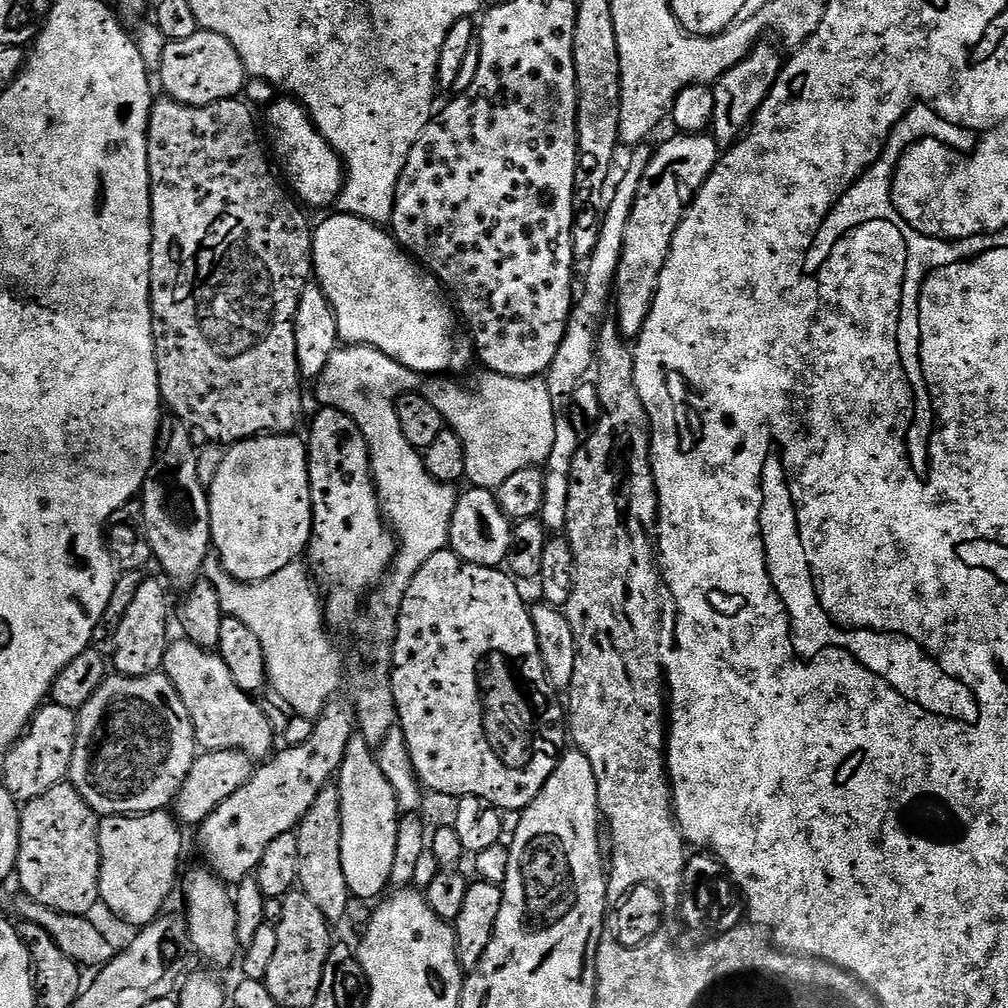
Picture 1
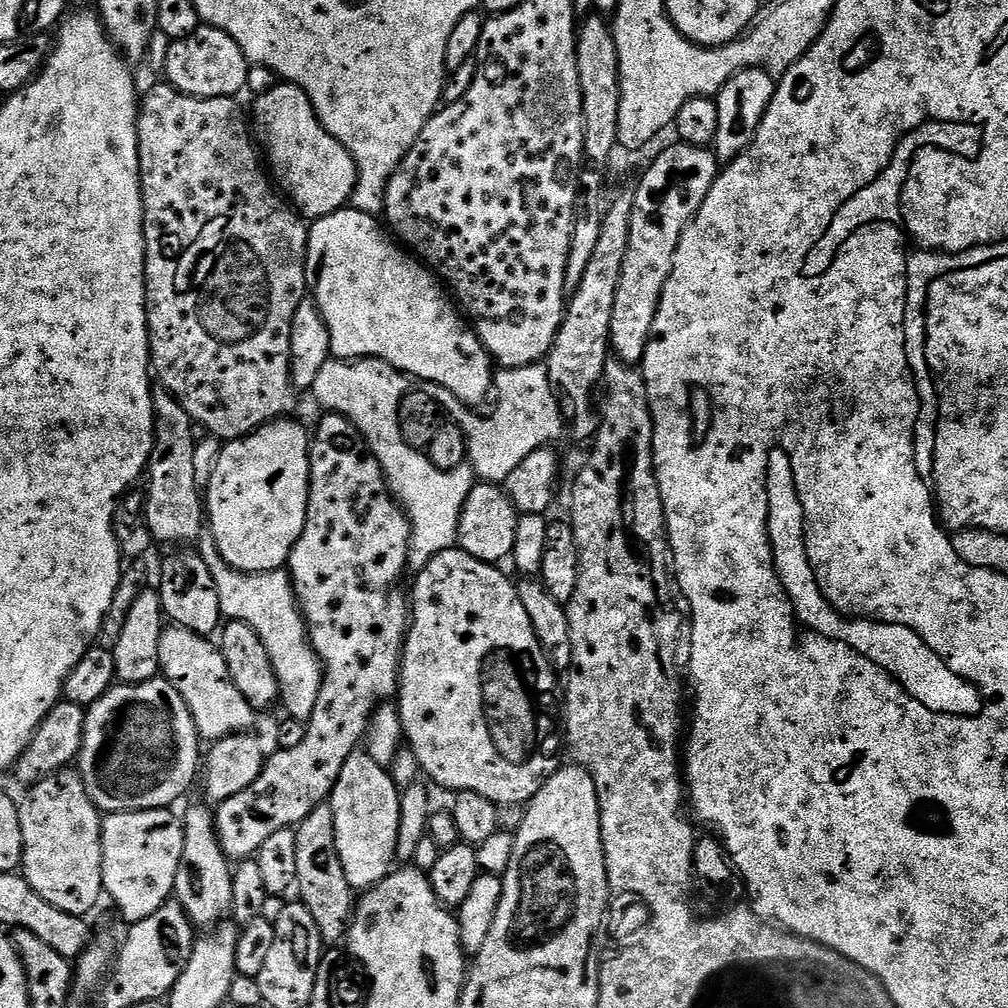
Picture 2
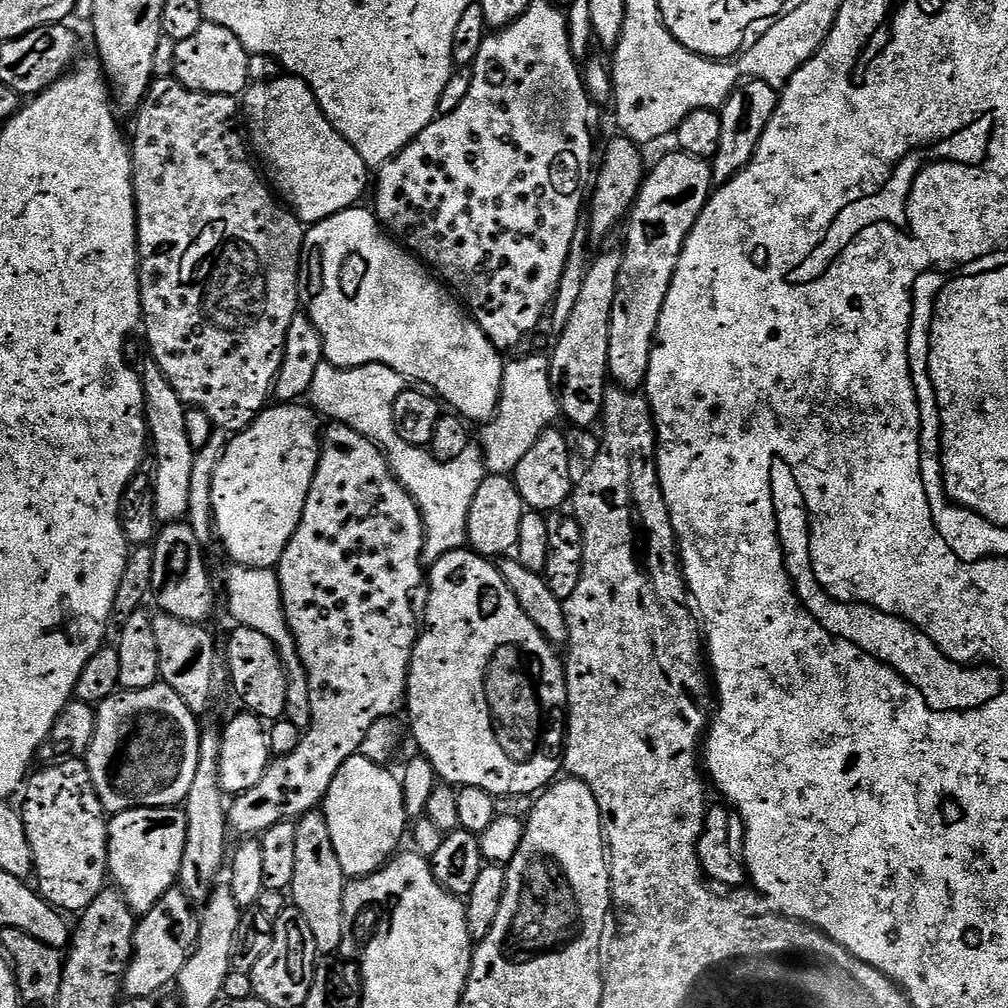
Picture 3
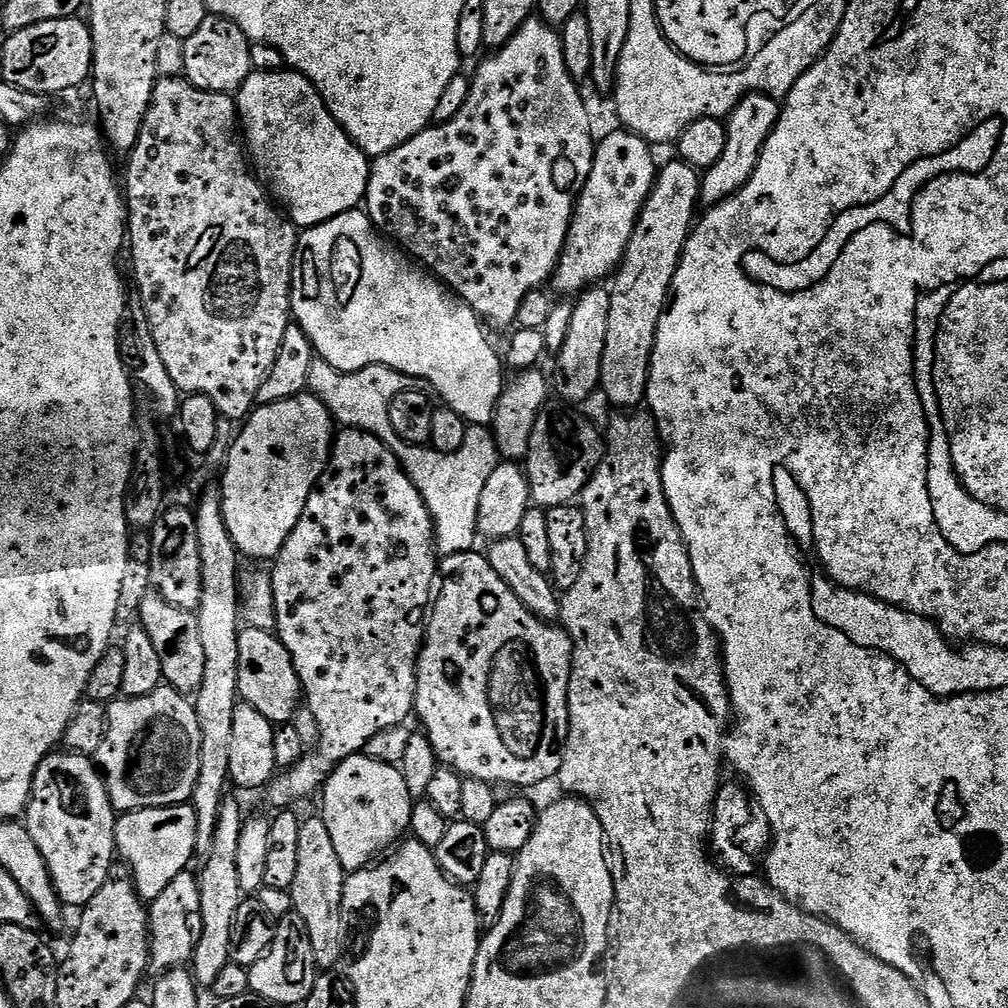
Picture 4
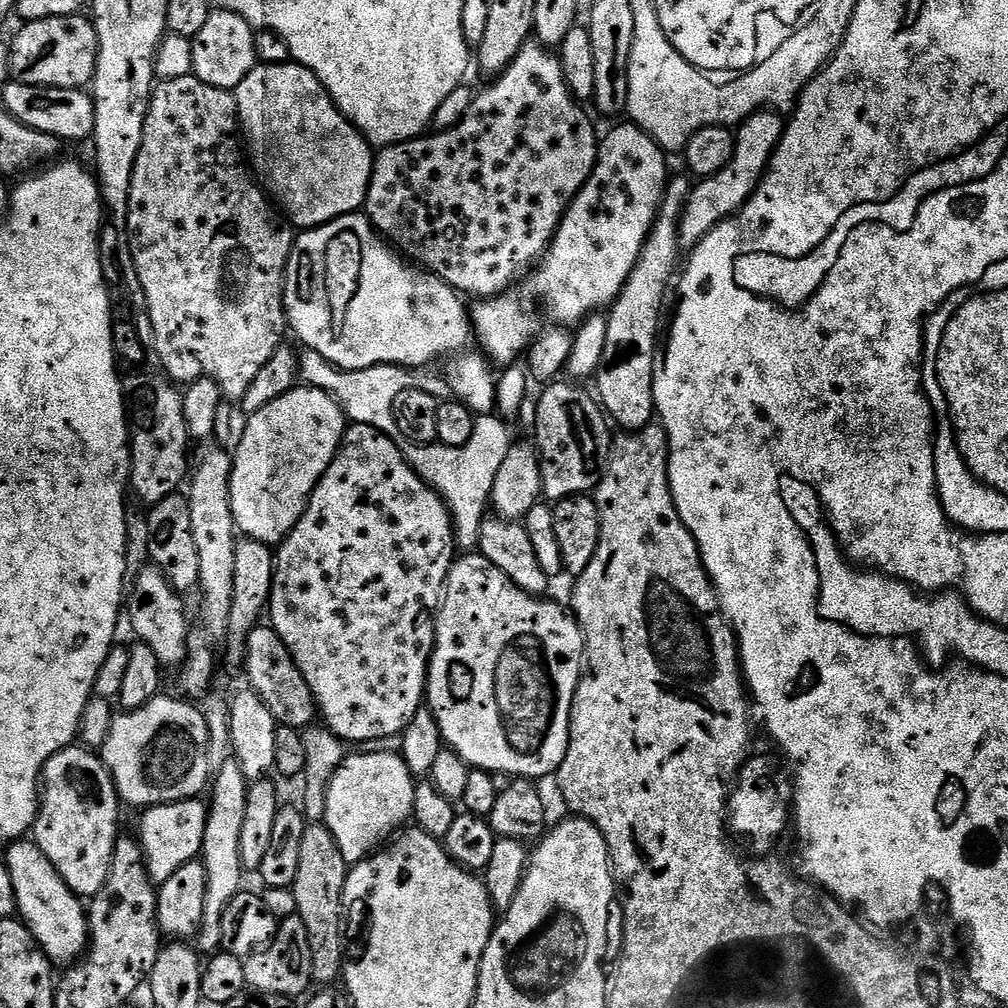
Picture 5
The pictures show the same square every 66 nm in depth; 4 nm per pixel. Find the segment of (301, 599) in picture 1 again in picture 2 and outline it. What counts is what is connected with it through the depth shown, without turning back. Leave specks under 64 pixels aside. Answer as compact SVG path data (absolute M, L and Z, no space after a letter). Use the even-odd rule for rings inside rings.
M207 526L200 532L198 551L202 562L206 562L206 570L210 570L210 578L214 578L218 602L222 606L222 617L246 622L246 626L250 626L250 630L254 630L254 634L262 638L262 646L266 646L266 654L270 654L270 662L278 678L279 703L284 704L288 711L285 713L291 719L307 720L312 716L314 702L318 702L318 690L324 681L324 670L308 641L308 625L304 623L304 615L298 610L291 575L284 570L250 573L236 571L221 558L214 542L214 534Z

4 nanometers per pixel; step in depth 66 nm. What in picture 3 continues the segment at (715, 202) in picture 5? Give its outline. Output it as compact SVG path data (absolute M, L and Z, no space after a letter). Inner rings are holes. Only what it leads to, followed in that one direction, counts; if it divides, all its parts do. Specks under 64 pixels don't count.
M748 78L734 89L724 107L719 109L722 142L718 142L718 154L710 161L713 181L723 182L739 176L740 171L750 162L750 158L754 158L754 150L762 134L768 129L772 117L776 115L777 103L777 89L761 80Z

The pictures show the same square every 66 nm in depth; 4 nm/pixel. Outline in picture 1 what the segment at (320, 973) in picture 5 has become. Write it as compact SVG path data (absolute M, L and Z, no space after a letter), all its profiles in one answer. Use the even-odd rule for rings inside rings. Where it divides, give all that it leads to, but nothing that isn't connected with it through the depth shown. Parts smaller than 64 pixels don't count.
M329 786L314 798L314 806L306 810L295 829L298 838L300 861L298 862L299 887L322 910L329 922L340 920L348 912L350 893L342 870L342 814L340 813L339 790Z

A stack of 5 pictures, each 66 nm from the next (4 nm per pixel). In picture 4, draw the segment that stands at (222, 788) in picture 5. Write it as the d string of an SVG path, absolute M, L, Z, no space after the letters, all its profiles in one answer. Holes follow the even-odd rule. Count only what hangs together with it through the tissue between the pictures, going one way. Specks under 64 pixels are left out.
M232 798L225 799L218 814L218 826L214 830L214 846L203 857L204 869L198 872L202 898L202 938L198 938L190 971L200 986L211 986L222 966L230 962L230 926L234 926L234 914L238 914L242 899L238 886L238 837L242 834L245 819L245 813L240 813L239 802Z

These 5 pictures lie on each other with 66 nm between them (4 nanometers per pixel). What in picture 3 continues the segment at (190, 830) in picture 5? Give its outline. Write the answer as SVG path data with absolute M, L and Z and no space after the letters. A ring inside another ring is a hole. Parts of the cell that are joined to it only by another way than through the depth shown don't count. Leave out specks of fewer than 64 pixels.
M183 807L131 808L117 812L108 822L108 874L111 883L123 894L137 914L149 912L170 889L177 887L182 850L186 850L186 814Z

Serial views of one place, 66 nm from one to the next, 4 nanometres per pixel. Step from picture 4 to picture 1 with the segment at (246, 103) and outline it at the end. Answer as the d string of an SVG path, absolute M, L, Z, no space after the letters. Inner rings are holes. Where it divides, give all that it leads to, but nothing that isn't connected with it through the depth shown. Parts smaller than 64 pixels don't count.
M278 98L268 105L266 115L268 136L272 139L271 155L274 160L276 155L275 163L278 168L280 163L279 171L282 176L284 171L283 179L294 193L295 199L309 209L324 208L327 204L335 205L344 184L344 166L340 155L328 145L326 138L322 138L322 134L308 117L308 111L295 98Z

